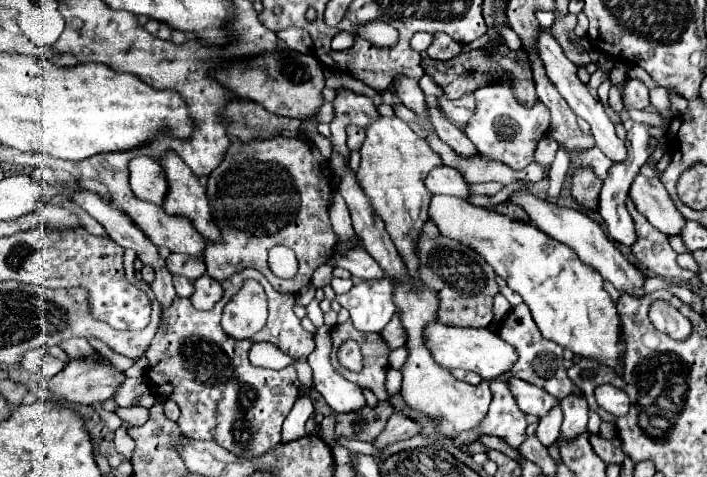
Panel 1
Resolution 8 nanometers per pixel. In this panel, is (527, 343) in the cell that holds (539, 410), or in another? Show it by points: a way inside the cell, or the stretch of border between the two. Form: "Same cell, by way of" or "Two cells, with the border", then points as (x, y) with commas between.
Two cells, with the border (509, 377), (522, 378), (525, 382), (542, 388), (545, 392), (554, 395), (558, 403)

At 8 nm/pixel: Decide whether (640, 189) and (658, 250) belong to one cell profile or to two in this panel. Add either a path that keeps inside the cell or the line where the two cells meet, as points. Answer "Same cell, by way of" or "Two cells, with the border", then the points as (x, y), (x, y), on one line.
Two cells, with the border (628, 197), (635, 204), (635, 208), (659, 232), (668, 235)

